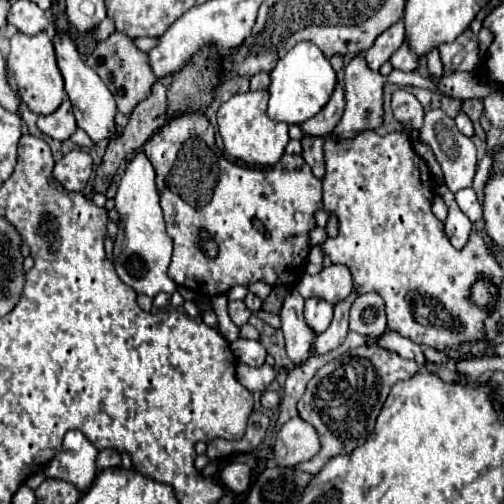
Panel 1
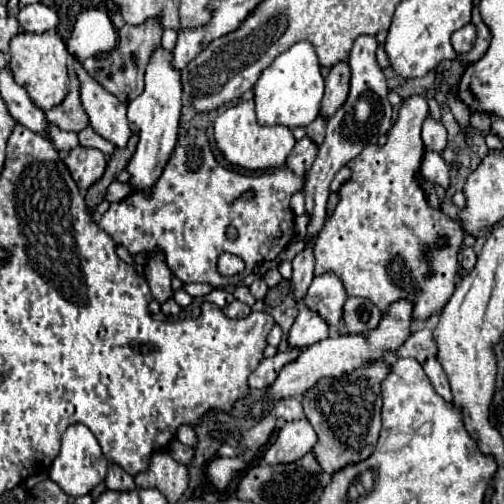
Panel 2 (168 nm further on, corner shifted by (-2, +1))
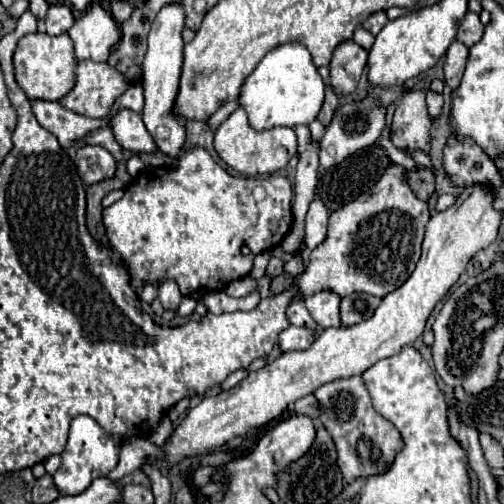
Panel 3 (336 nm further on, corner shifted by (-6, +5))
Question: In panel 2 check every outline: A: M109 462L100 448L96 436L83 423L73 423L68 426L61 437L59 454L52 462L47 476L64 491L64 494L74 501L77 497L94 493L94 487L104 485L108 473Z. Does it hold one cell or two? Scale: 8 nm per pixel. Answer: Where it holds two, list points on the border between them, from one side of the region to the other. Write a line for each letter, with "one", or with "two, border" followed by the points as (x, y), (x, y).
A: one

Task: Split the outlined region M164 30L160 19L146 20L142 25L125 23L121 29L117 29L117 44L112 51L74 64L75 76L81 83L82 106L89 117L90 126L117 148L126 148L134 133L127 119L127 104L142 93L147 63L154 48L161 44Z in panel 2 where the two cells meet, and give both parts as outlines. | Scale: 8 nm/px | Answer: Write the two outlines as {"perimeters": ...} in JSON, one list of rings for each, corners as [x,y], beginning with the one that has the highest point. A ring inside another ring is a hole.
{"perimeters":[[[[151,19],[144,21],[142,25],[132,25],[125,23],[121,29],[117,29],[117,44],[112,51],[108,53],[97,55],[96,57],[90,57],[86,60],[83,60],[82,64],[84,70],[92,79],[95,79],[96,82],[100,83],[108,93],[112,93],[120,102],[124,104],[130,103],[133,99],[140,96],[144,89],[144,74],[146,71],[147,63],[150,60],[152,51],[157,47],[158,44],[161,44],[161,37],[164,33],[165,28],[161,24],[160,19]]],[[[76,61],[74,65],[75,76],[81,83],[82,106],[89,117],[90,126],[117,148],[126,148],[134,133],[127,119],[127,104],[120,102],[92,79],[81,62]]]]}

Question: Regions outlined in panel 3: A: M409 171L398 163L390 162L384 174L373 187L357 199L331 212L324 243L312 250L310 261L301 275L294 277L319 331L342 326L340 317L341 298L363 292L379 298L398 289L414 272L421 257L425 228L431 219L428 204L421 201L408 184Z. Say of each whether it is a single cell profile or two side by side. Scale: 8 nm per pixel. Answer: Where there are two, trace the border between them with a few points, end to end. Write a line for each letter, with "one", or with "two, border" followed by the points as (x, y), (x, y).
A: two, border (341, 297), (333, 290), (322, 289), (304, 298)

